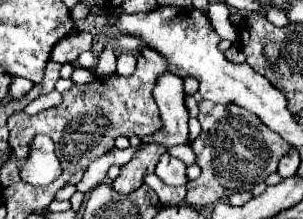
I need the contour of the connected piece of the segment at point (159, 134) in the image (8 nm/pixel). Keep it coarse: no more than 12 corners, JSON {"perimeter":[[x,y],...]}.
{"perimeter":[[162,75],[156,103],[162,127],[144,143],[188,145],[188,109],[178,75]]}

